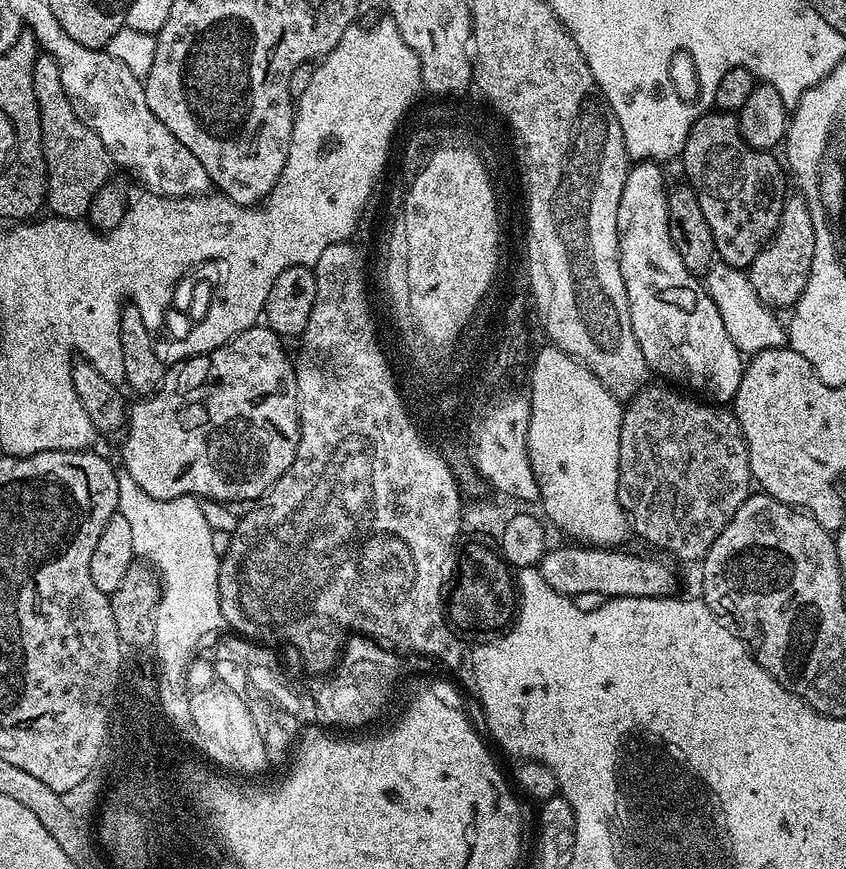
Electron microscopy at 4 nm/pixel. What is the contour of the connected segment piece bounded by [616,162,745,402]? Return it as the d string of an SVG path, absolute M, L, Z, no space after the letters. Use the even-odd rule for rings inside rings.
M656 162L633 163L628 169L626 186L622 190L622 202L618 202L616 228L620 231L620 269L630 302L630 322L634 326L634 338L638 338L642 358L646 358L649 369L655 375L657 372L658 375L665 376L662 377L665 381L683 386L696 394L712 392L713 401L728 402L735 397L742 382L745 361L741 351L726 334L722 317L708 296L708 289L690 270L686 270L686 266L682 266L682 258L678 258L678 250L674 250L674 242L668 229L667 201L663 167Z

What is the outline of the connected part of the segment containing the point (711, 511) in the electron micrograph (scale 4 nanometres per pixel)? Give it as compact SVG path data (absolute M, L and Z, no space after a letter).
M652 382L641 388L637 396L627 401L626 407L623 409L624 417L620 427L620 489L618 490L618 498L620 505L628 514L630 528L635 535L637 532L646 543L653 544L656 548L665 548L670 555L677 556L680 560L700 562L703 561L705 554L710 550L710 546L718 538L718 534L722 534L722 530L726 530L726 526L734 518L734 514L738 514L740 507L748 501L748 497L754 488L754 481L750 470L748 447L744 441L742 430L736 421L735 411L728 409L727 412L724 409L727 407L717 406L712 402L703 404L700 401L703 399L693 398L692 396L687 400L682 400L683 394L682 391L679 396L673 396L672 393L665 392L659 383Z

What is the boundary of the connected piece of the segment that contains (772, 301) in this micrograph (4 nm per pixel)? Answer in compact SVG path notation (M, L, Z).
M792 195L784 201L778 230L746 269L756 295L771 310L788 310L800 301L810 278L810 262L814 262L814 218L810 218L812 204L804 201L807 199L803 195Z

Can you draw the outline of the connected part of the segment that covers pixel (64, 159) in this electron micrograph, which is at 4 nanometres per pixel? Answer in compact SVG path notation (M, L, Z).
M40 54L34 62L34 98L38 98L42 146L48 167L47 211L52 211L49 213L56 218L83 217L83 212L95 205L96 196L113 175L112 155L102 146L102 138L74 114L66 86L62 86L62 70L58 70L58 62L50 55Z

